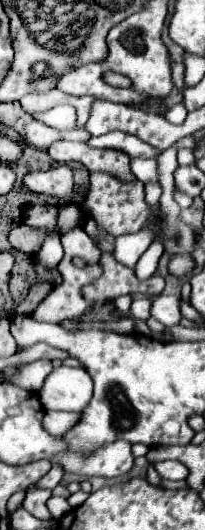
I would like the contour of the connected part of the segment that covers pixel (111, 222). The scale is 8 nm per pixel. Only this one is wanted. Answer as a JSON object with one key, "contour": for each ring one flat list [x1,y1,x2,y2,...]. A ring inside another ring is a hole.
{"contour":[[90,174,90,190,82,204,82,210,90,212,90,216,112,236,138,232,150,212,144,202,144,186,140,180,122,184,116,178,110,178,110,174]]}

